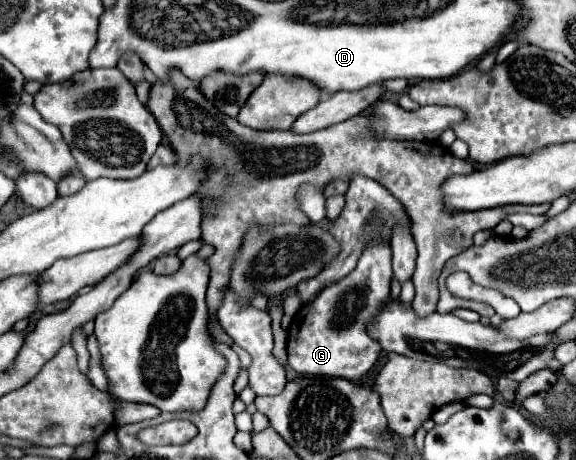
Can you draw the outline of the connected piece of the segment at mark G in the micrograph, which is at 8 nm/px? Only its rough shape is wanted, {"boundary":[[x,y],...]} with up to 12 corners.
{"boundary":[[391,244],[295,314],[289,366],[361,378],[381,352],[365,318],[389,296]]}

